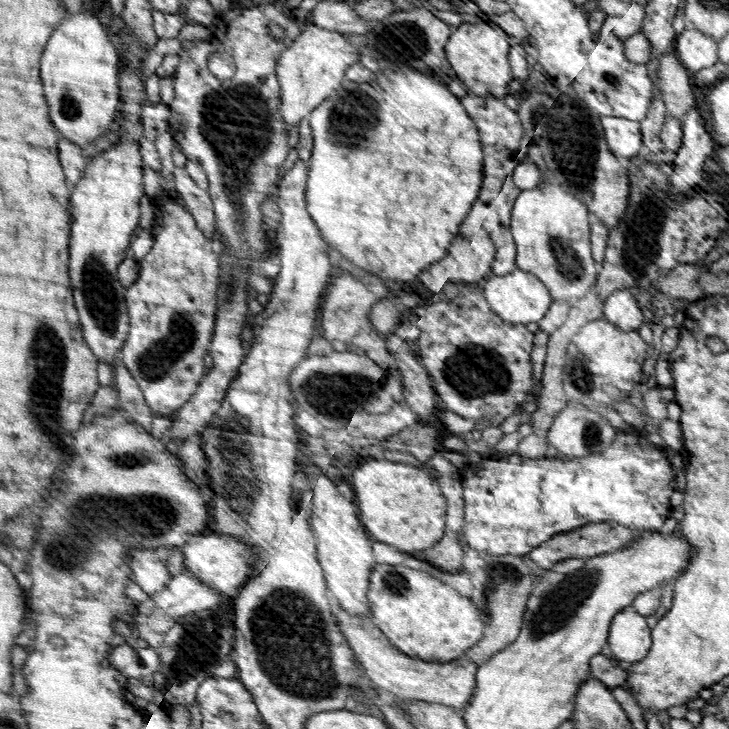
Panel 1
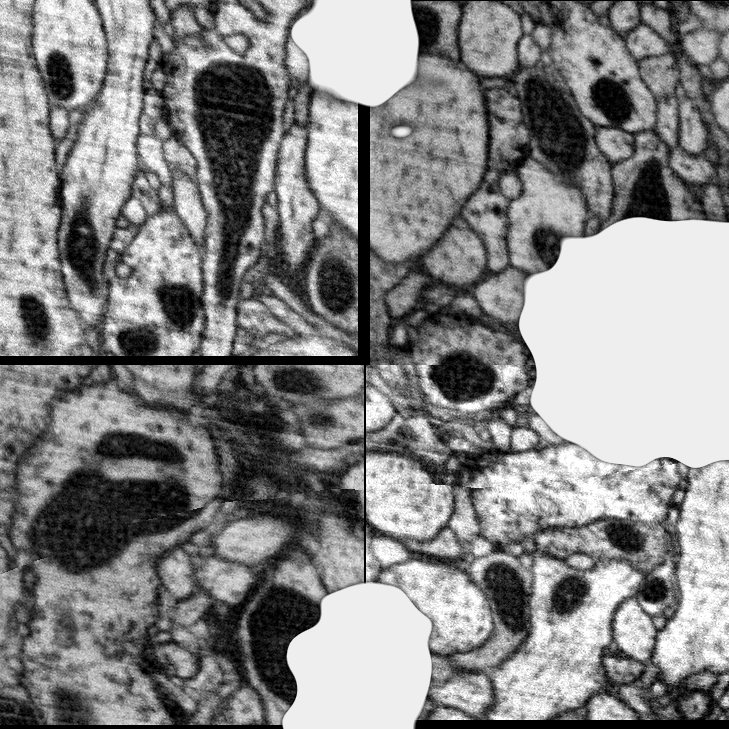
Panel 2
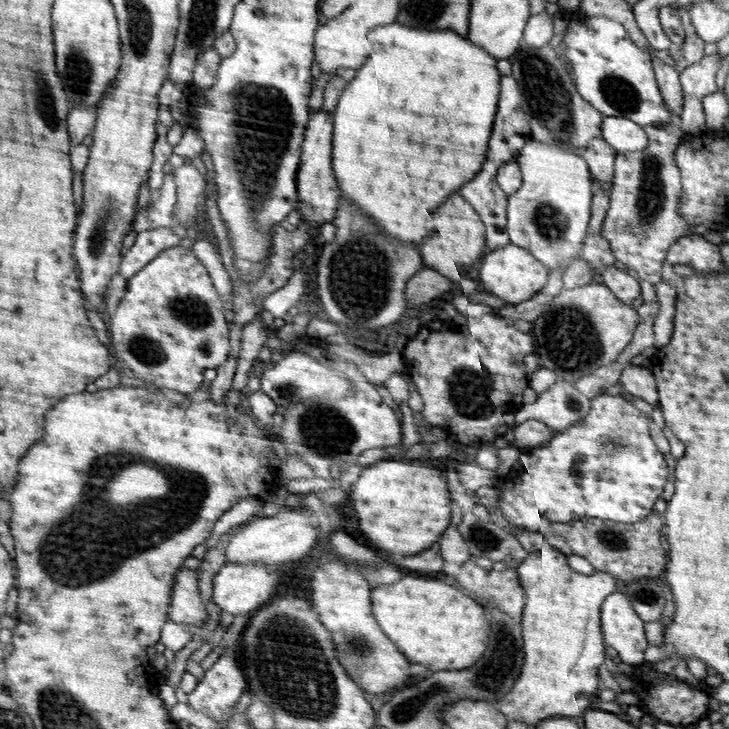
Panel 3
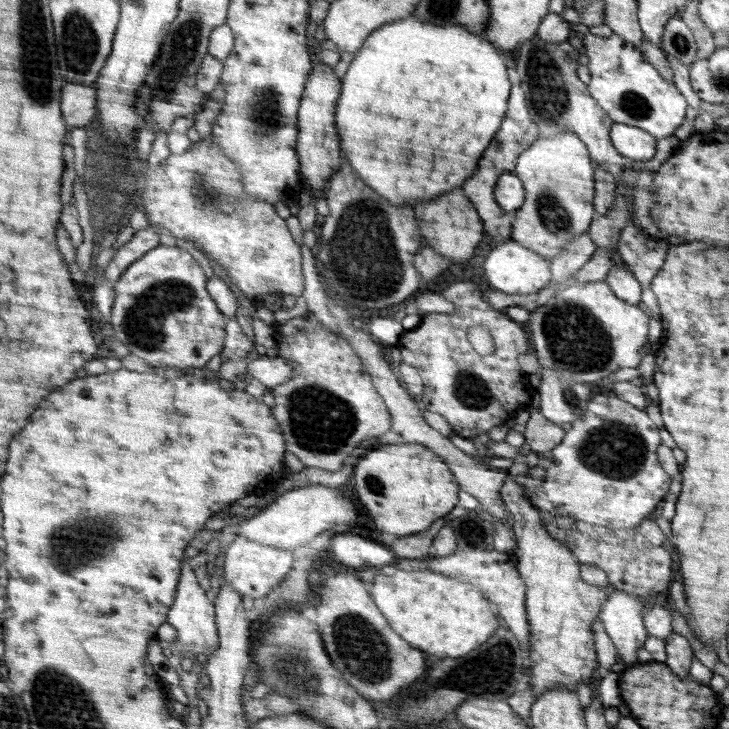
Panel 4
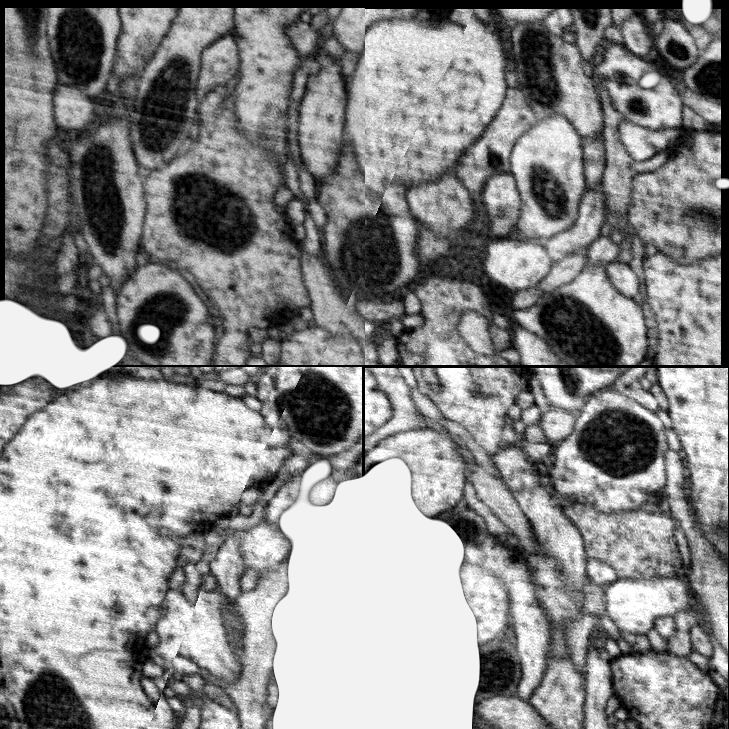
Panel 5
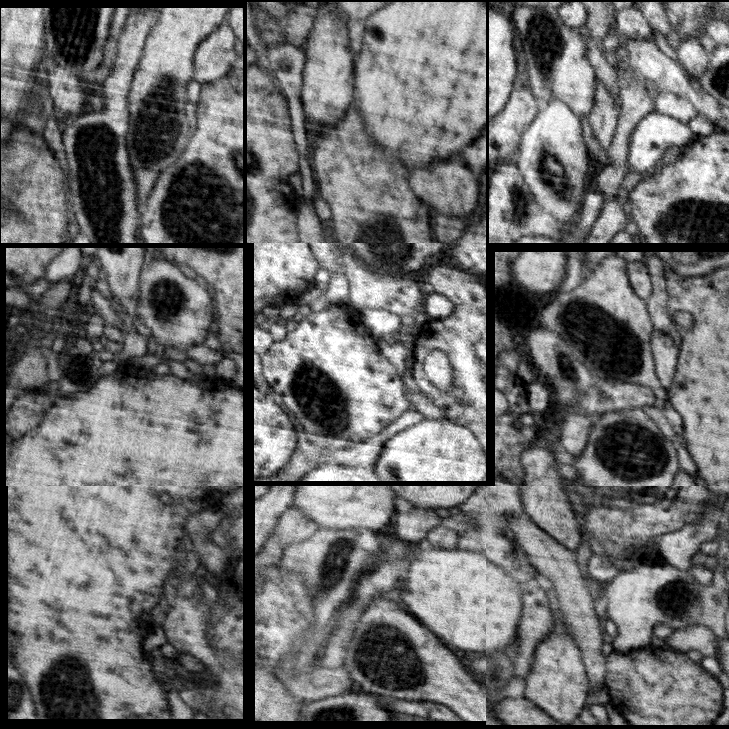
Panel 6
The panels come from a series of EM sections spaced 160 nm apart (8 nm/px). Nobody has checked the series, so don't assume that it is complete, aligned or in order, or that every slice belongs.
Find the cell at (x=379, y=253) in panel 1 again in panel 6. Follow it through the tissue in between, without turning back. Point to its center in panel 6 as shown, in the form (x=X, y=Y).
(x=435, y=68)

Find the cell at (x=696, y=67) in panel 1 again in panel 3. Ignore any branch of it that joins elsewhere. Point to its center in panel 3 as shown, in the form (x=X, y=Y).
(x=711, y=24)

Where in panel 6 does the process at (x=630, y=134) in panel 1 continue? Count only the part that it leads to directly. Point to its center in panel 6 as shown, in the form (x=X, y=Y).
(x=653, y=136)

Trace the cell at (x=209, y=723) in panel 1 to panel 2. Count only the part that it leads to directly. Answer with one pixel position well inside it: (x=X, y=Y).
(x=244, y=709)

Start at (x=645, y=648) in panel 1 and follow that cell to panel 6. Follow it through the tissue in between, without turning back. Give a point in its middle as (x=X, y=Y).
(x=654, y=594)

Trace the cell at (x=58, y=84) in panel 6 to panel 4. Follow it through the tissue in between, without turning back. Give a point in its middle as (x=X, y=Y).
(x=80, y=100)

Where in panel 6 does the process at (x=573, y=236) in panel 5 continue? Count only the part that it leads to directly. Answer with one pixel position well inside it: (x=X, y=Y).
(x=652, y=72)

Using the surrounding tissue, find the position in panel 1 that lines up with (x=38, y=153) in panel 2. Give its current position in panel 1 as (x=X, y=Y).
(x=47, y=168)

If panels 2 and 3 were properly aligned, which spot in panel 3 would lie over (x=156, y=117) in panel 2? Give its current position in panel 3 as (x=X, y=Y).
(x=174, y=133)

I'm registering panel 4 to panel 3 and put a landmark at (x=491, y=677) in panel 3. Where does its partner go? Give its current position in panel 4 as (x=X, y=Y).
(x=488, y=668)

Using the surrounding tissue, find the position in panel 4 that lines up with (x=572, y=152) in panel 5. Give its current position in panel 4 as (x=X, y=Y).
(x=577, y=152)

